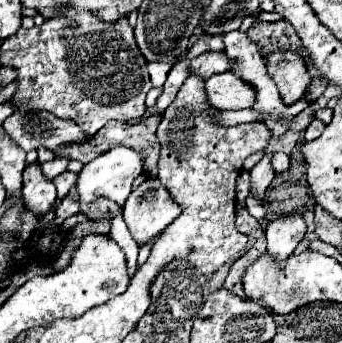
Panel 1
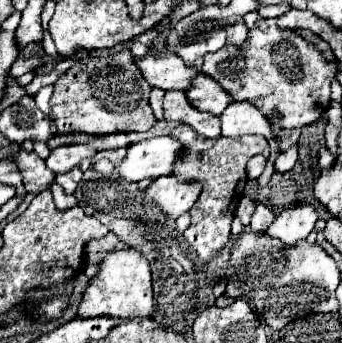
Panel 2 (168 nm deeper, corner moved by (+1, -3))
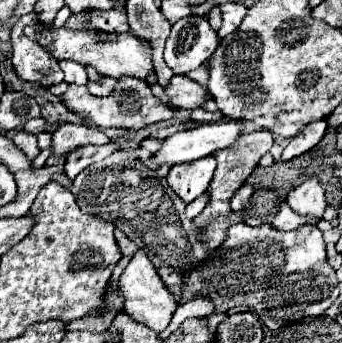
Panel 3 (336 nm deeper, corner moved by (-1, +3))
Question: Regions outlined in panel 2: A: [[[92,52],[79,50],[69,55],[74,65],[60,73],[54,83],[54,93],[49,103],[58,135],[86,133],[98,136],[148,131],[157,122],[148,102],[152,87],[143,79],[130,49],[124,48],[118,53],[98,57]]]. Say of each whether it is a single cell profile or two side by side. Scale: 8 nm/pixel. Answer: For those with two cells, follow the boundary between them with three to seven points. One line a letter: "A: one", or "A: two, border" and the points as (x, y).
A: one

